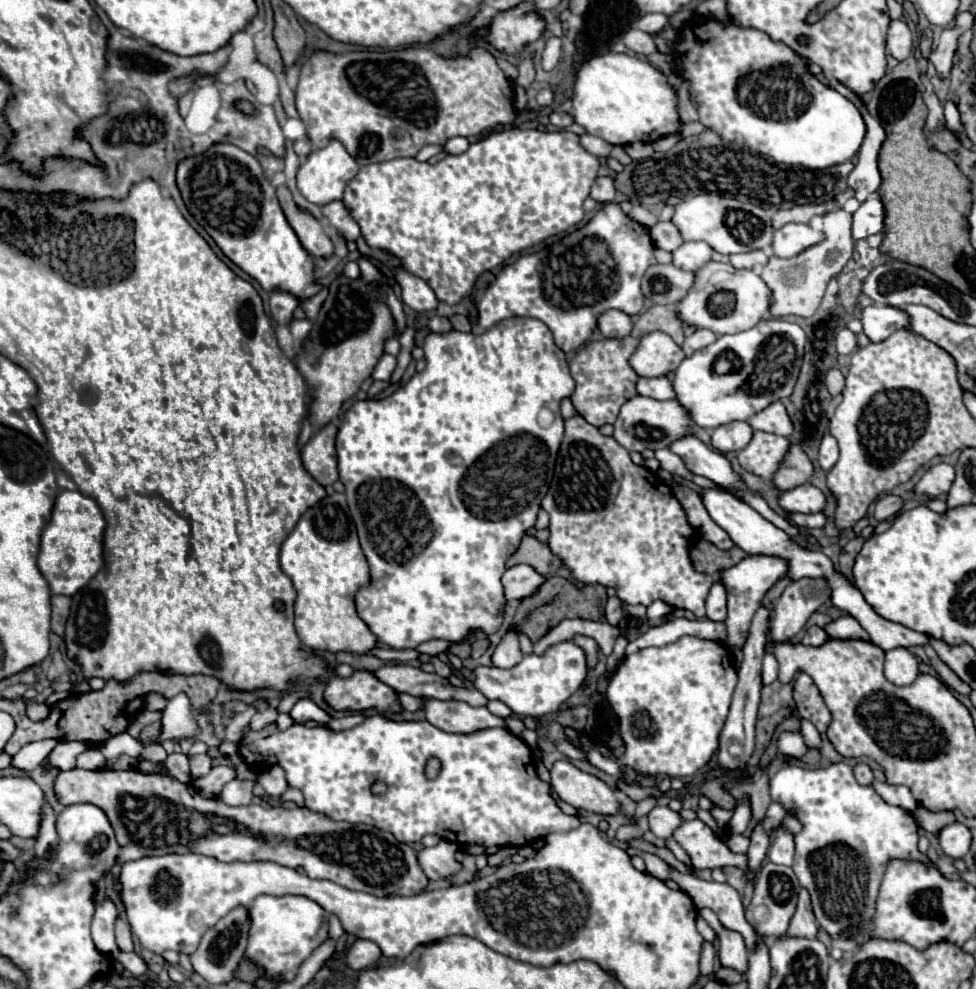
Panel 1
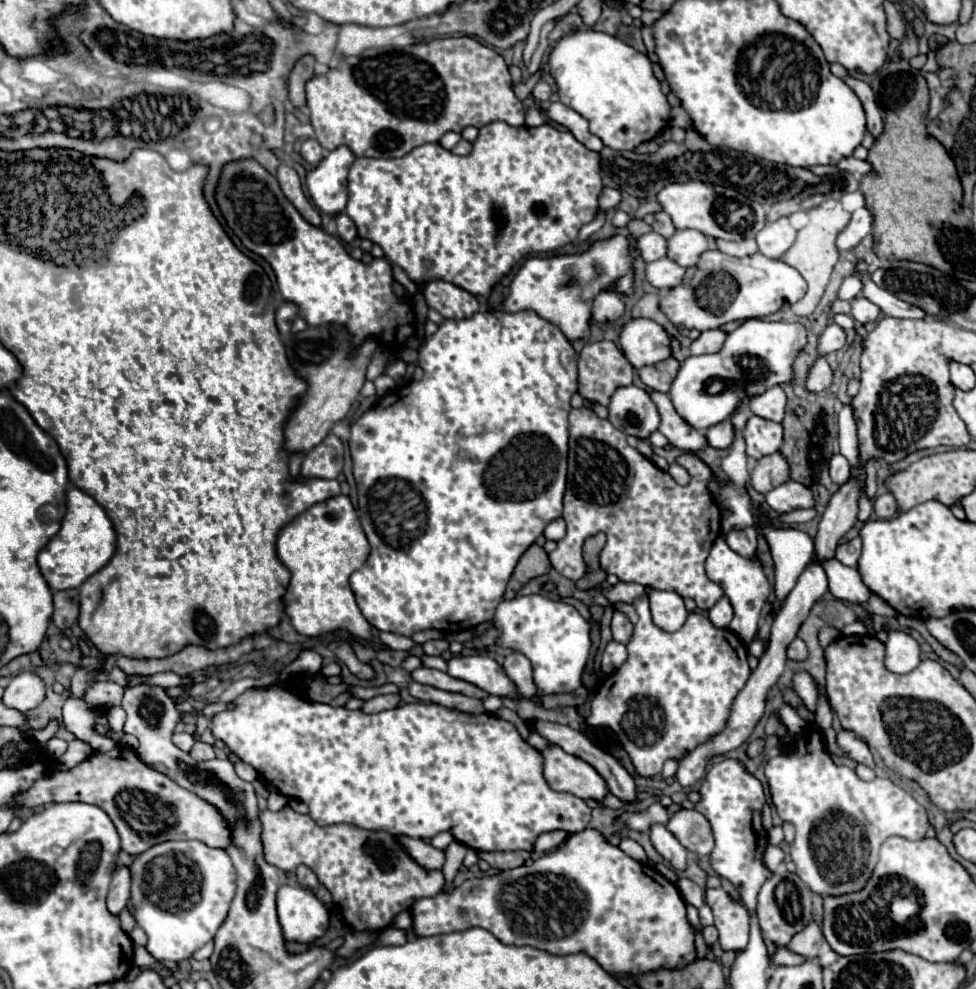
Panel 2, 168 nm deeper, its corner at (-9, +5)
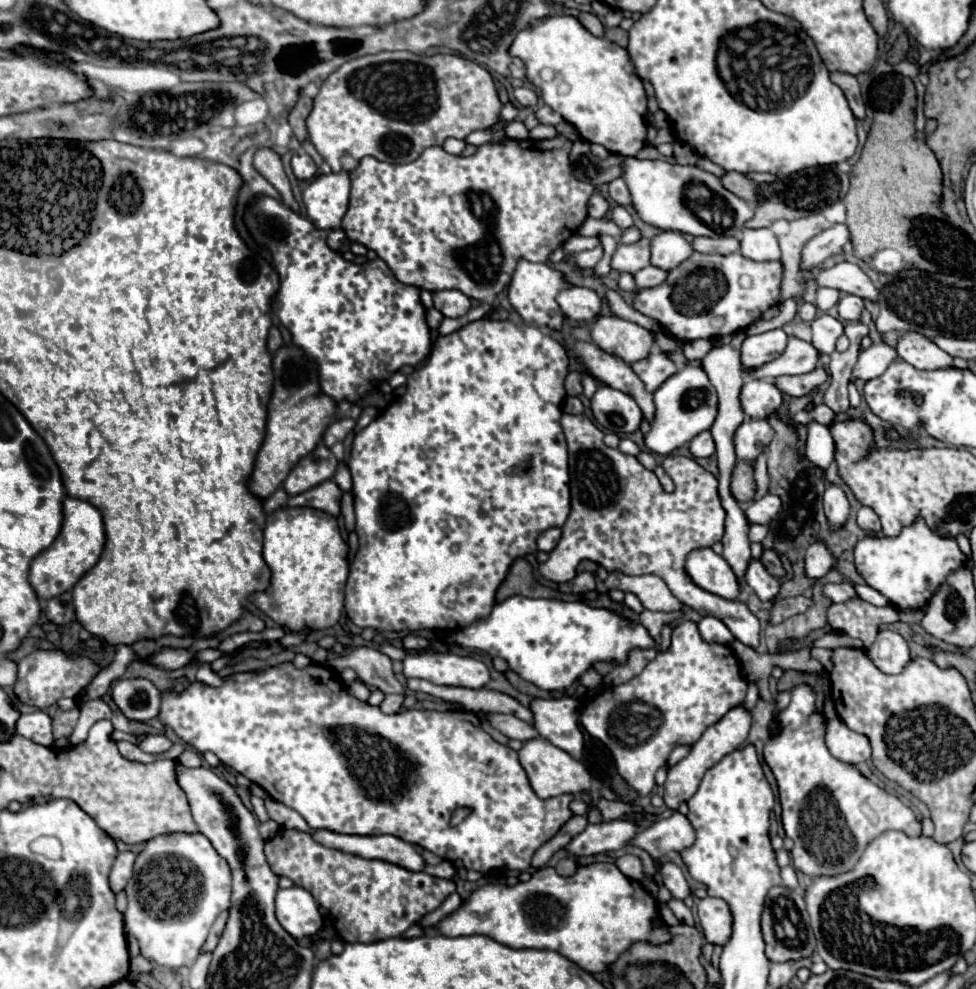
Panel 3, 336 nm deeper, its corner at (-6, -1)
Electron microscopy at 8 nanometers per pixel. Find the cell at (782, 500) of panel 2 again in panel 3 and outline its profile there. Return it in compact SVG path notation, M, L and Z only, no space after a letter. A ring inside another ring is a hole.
M766 494L750 502L748 508L744 510L744 516L748 524L768 524L776 516L778 510L780 510L780 500L776 500L776 496L772 494Z

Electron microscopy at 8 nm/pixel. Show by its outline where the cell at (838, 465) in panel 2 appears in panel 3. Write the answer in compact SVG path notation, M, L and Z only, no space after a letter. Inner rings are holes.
M838 486L826 488L826 492L824 492L824 514L826 514L830 530L834 530L834 532L846 524L848 514L850 514L850 506L848 506L848 500L846 500L842 488L838 488Z

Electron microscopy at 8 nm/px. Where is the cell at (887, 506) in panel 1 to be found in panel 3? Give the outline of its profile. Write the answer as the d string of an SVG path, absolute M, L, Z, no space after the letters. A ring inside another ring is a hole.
M862 506L862 508L858 510L856 522L858 522L858 526L860 526L864 532L874 532L874 534L880 532L880 520L878 520L876 512L872 512L872 508L868 508L868 506Z

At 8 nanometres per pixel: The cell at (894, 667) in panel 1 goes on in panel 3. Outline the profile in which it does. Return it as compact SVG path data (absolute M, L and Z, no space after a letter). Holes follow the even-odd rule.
M890 630L878 632L874 644L866 650L866 654L874 662L874 666L884 674L902 672L904 664L908 664L910 660L908 642L898 632L890 632Z

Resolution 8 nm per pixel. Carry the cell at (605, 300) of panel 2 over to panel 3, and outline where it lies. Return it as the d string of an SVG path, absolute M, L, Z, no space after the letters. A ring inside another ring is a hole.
M580 286L560 290L556 302L566 318L578 322L592 322L600 314L604 304L594 290L580 288Z

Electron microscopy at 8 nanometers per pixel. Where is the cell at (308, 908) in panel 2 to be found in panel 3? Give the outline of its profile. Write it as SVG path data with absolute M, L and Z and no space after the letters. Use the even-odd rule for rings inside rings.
M300 886L278 890L276 918L282 928L296 940L312 936L322 928L322 914L314 896Z

